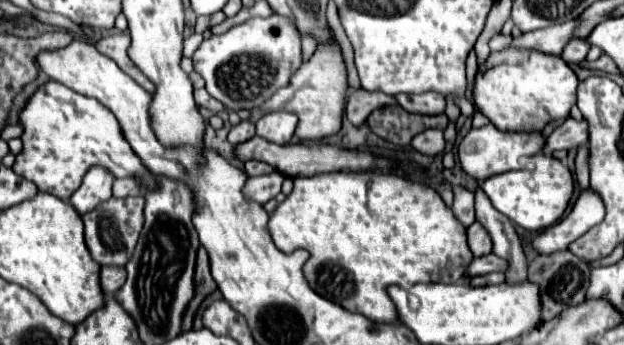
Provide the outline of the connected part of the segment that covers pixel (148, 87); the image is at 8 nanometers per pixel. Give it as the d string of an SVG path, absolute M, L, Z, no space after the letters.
M127 33L111 35L111 37L99 39L99 41L95 43L95 47L97 47L103 55L111 57L111 59L121 67L121 71L125 71L129 77L133 77L145 91L155 93L155 85L153 85L153 83L151 83L151 81L137 69L137 65L129 59L129 55L127 55L129 45L131 45L131 39L129 39Z

